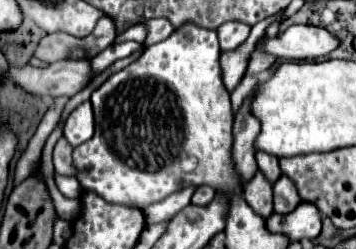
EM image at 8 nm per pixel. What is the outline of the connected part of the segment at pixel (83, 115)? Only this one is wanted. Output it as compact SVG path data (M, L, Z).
M89 101L71 111L63 127L63 137L69 141L71 147L79 147L93 137L93 109Z

